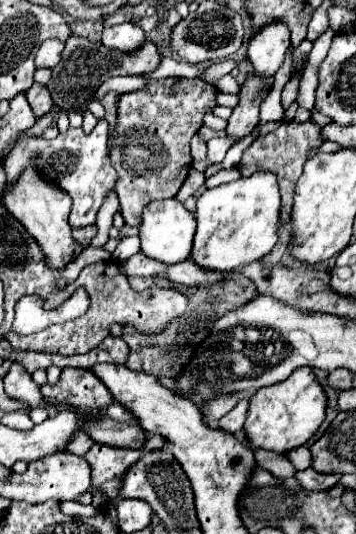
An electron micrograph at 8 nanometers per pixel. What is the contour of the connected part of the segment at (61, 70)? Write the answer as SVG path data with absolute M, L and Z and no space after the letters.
M69 37L69 41L65 43L65 49L61 53L61 61L57 67L53 67L53 77L49 79L49 83L45 87L51 93L55 109L77 109L95 95L95 91L101 87L101 83L105 79L115 77L115 75L149 73L149 71L155 71L159 63L161 63L159 49L149 39L145 39L145 43L139 49L135 49L133 53L123 53L123 51L107 49L99 43L91 43L83 37Z

